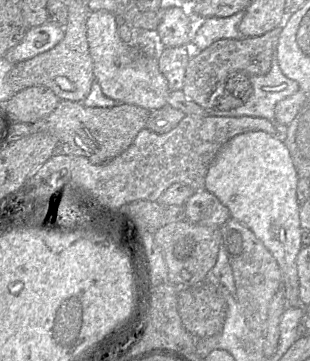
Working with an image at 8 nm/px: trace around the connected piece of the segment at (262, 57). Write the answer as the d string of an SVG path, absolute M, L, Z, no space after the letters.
M282 24L258 37L220 39L214 42L189 60L182 92L202 108L215 109L216 101L222 95L226 81L232 73L246 72L249 75L265 75L270 71L273 54L277 56L281 32Z

